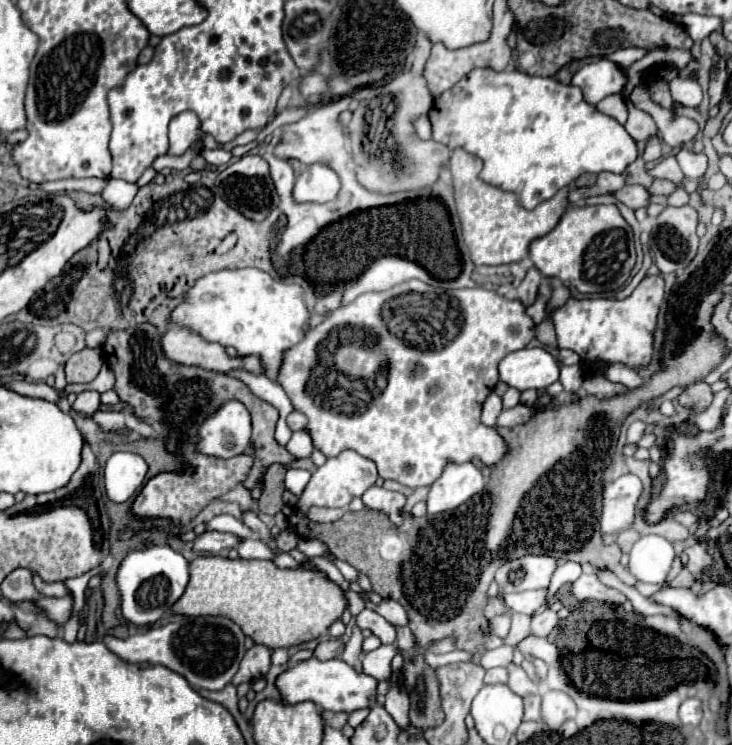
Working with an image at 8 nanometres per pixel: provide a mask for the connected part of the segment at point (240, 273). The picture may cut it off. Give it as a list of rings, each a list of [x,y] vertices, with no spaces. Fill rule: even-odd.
[[[243,267],[213,271],[197,279],[185,299],[173,309],[169,321],[201,335],[209,343],[235,347],[239,357],[259,357],[265,377],[277,383],[283,355],[303,339],[309,315],[301,285],[287,285],[263,269]]]

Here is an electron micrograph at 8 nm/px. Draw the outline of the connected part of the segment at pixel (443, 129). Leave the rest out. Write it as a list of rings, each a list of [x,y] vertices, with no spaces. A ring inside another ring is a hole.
[[[473,69],[469,73],[469,85],[461,81],[461,85],[445,91],[433,105],[429,117],[433,141],[447,145],[449,149],[461,147],[483,159],[483,171],[479,173],[481,181],[501,191],[517,193],[519,203],[525,209],[533,209],[541,201],[551,199],[559,189],[569,187],[585,173],[599,175],[601,171],[611,171],[621,175],[639,157],[637,141],[619,121],[587,103],[579,87],[563,85],[553,77],[533,77],[521,71],[497,73],[493,69]]]

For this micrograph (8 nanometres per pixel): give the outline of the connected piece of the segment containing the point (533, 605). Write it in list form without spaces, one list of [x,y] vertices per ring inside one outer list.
[[[535,589],[535,591],[523,591],[523,593],[511,593],[505,595],[507,607],[511,607],[515,613],[533,615],[537,609],[547,605],[547,589]]]

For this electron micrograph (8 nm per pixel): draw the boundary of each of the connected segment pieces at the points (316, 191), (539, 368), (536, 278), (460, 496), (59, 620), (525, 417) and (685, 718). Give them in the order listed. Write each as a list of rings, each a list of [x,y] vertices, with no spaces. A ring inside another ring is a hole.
[[[313,163],[299,173],[293,195],[299,203],[325,203],[339,193],[339,187],[339,177],[327,163]]]
[[[525,347],[499,363],[499,377],[519,391],[545,389],[559,379],[559,369],[561,365],[545,347]]]
[[[533,267],[527,271],[527,277],[521,281],[519,289],[517,289],[517,299],[529,307],[535,303],[537,299],[537,293],[539,293],[539,285],[541,285],[541,273]]]
[[[449,463],[443,475],[431,485],[427,497],[427,513],[435,515],[441,511],[457,509],[461,503],[477,495],[485,487],[485,479],[481,469],[473,463]]]
[[[67,593],[63,597],[45,597],[41,595],[39,599],[31,601],[49,621],[53,621],[59,629],[71,619],[73,613],[73,595]]]
[[[515,405],[511,409],[503,409],[497,417],[497,427],[515,427],[519,423],[525,423],[529,421],[533,415],[533,409],[527,407],[527,405]]]
[[[695,697],[683,701],[683,705],[681,705],[681,709],[679,709],[679,717],[681,717],[681,723],[683,723],[683,725],[697,727],[697,725],[701,723],[701,717],[703,717],[701,701],[695,699]]]

